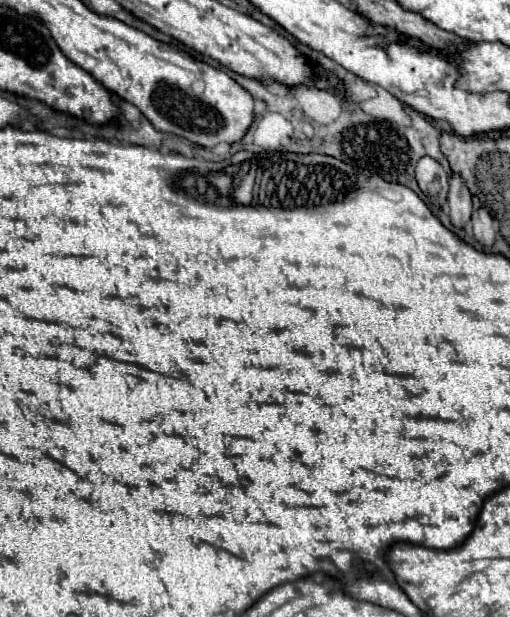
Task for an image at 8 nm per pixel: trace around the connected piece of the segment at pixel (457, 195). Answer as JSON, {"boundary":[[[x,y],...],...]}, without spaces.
{"boundary":[[[456,174],[450,176],[450,194],[448,194],[448,216],[456,228],[466,228],[472,218],[472,196],[464,180]]]}

